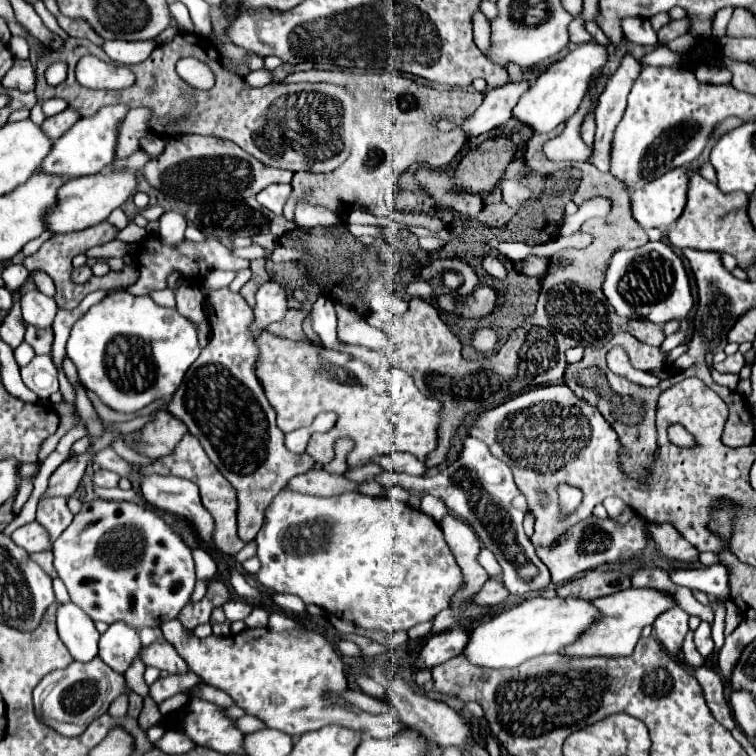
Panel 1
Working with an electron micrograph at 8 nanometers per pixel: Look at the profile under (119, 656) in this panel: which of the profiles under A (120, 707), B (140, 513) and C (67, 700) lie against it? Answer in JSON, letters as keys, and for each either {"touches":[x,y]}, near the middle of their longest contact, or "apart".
{"A":"apart","B":{"touches":[125,623]},"C":{"touches":[108,666]}}

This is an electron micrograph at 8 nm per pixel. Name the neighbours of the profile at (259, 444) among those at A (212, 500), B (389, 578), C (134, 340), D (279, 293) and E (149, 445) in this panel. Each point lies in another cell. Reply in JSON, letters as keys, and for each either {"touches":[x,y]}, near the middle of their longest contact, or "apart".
{"A":{"touches":[225,478]},"B":{"touches":[264,512]},"C":{"touches":[184,376]},"D":{"touches":[252,323]},"E":{"touches":[177,418]}}

